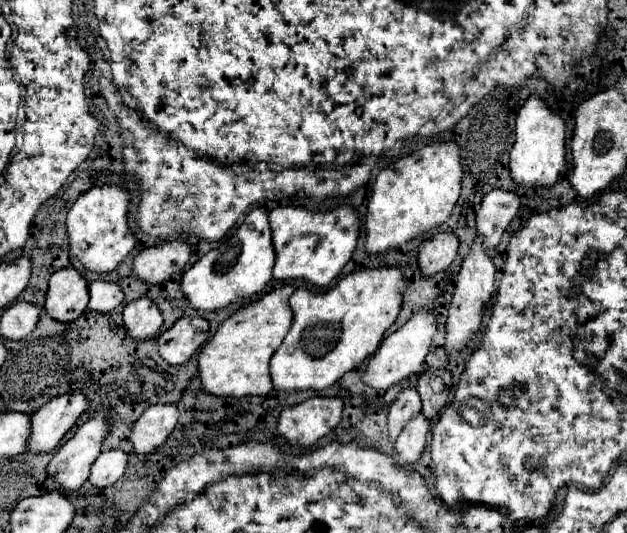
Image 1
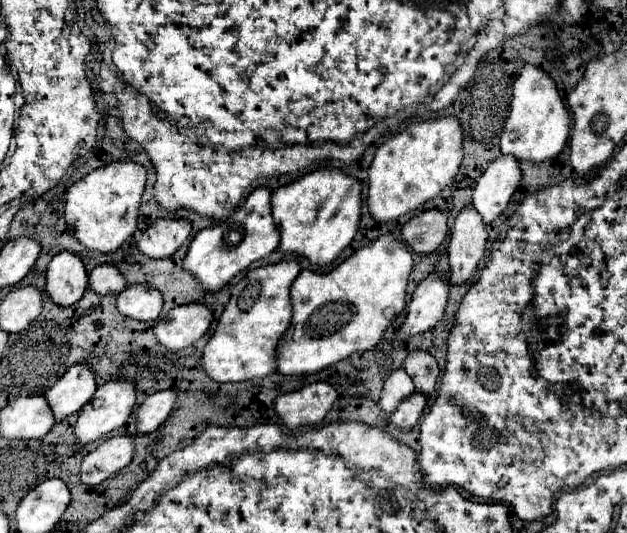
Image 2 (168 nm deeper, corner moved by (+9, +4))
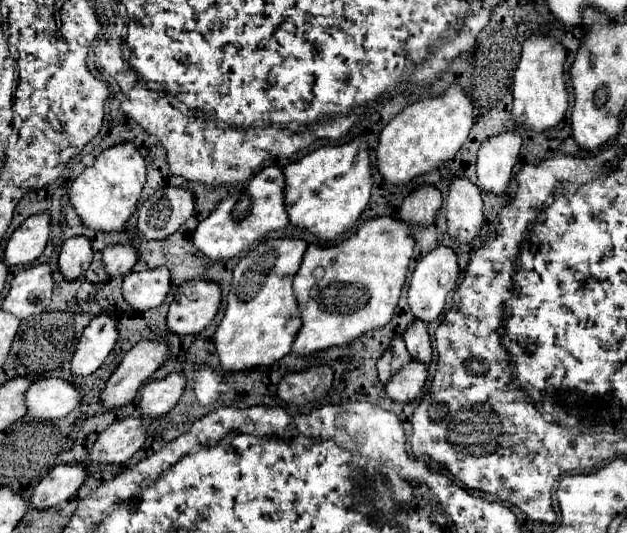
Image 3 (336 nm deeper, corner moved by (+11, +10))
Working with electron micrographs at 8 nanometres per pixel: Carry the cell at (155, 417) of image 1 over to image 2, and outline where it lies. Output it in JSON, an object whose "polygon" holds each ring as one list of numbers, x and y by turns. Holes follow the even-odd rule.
{"polygon":[[163,390,151,394,139,408,137,408,137,434,151,434,155,432,173,410,175,392]]}

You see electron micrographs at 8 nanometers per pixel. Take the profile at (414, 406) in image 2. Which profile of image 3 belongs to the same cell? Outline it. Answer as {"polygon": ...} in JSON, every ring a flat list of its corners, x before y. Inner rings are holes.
{"polygon":[[411,360,409,364,405,364,405,368,401,368,401,372,397,372,397,376,391,376,389,384,385,384,385,390,391,400,405,404,421,394,425,380,427,380,427,366,423,366,417,360]]}

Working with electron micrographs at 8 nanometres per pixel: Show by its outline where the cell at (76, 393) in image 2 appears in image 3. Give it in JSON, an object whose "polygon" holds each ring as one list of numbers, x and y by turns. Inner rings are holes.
{"polygon":[[119,310,101,312,83,330,83,336,77,344,75,356,71,360,71,370,75,376,93,374,103,364,107,354,113,350,113,346,117,342,119,314,121,314]]}

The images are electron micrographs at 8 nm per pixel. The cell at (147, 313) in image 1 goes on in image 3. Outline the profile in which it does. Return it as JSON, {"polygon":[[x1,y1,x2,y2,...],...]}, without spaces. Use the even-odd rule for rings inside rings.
{"polygon":[[167,268,131,272,123,280,123,298,131,308,151,310,159,306,171,290,171,274]]}

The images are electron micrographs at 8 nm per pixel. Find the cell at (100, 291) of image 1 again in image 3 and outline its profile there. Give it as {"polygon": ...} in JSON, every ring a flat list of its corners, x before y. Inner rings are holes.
{"polygon":[[113,244,103,250,103,262,109,276,125,276,137,262,137,250,129,244]]}

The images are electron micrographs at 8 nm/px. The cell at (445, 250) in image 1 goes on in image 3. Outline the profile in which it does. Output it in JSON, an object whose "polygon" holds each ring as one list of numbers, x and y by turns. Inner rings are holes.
{"polygon":[[421,184,403,200,399,218,407,224,431,224,441,202,441,192,433,184]]}

